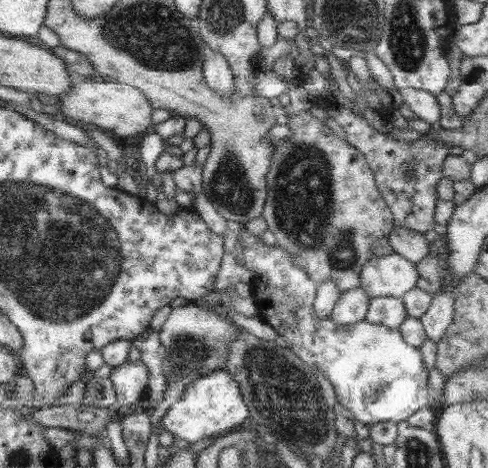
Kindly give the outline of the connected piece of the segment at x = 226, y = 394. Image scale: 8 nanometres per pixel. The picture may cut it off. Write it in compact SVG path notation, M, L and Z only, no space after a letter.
M225 368L210 372L209 375L187 381L179 401L170 406L162 418L163 429L171 431L175 438L189 443L213 434L225 434L247 418L247 405L243 403L237 383L231 379Z

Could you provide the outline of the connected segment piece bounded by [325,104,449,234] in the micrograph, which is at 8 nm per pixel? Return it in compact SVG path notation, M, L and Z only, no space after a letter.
M341 105L327 106L325 110L327 117L343 129L347 144L363 154L365 163L372 171L375 186L391 211L394 227L409 228L423 234L433 233L438 228L433 219L435 200L438 199L436 184L443 176L441 164L448 156L447 144L427 139L426 136L411 142L393 140L387 133L377 132L365 119Z

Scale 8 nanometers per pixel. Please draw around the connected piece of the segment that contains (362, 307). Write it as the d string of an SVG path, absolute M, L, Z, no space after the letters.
M359 287L340 293L329 317L336 325L353 325L364 319L370 296Z

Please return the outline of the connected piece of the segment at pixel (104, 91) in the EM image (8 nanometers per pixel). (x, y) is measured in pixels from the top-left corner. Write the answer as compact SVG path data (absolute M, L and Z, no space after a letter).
M76 77L74 88L67 95L59 97L59 101L60 112L66 117L65 121L69 117L78 125L110 131L121 139L148 133L154 127L153 112L156 108L151 100L141 89L119 81L91 81Z

